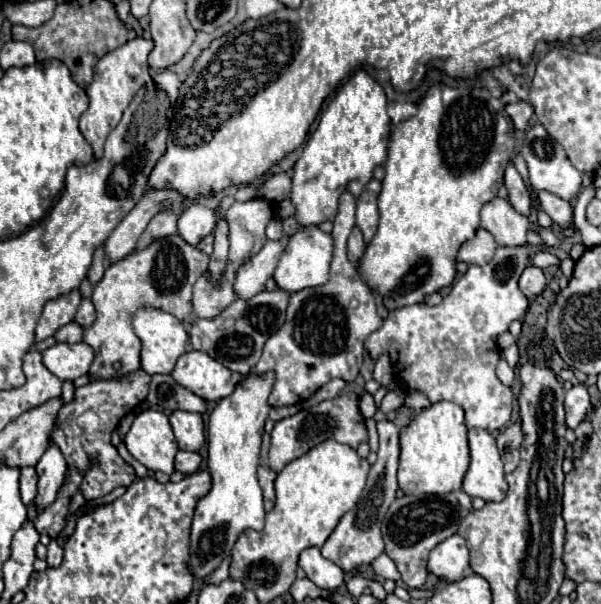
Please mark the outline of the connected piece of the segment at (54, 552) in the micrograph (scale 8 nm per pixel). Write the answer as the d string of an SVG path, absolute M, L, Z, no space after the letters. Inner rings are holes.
M51 540L49 552L47 552L47 566L57 568L61 564L61 560L63 560L63 548L55 540Z

